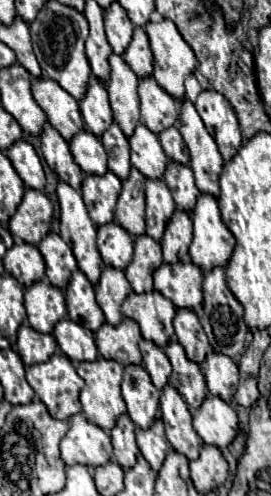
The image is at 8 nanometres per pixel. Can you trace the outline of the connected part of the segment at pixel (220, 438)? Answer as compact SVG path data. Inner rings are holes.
M209 394L193 412L193 428L203 442L217 448L229 446L237 434L237 414L225 400Z

